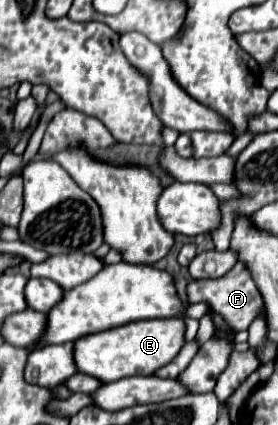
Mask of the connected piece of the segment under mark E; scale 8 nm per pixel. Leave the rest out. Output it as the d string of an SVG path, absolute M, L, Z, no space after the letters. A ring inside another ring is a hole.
M168 318L168 320L138 320L120 328L104 330L100 334L88 334L74 344L76 366L80 372L94 376L102 382L116 382L128 376L150 376L180 352L186 344L184 340L184 320Z

